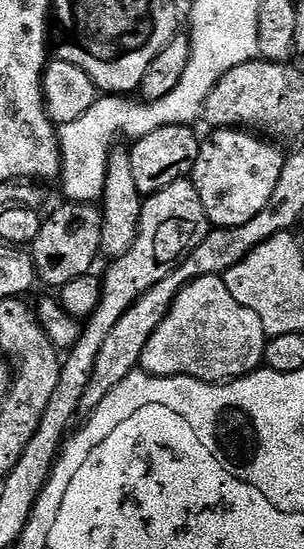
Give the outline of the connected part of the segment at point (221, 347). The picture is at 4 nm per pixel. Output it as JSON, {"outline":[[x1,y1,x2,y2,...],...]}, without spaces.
{"outline":[[204,276,178,293,168,316,164,316,160,328,152,332,144,348,140,370,151,378,184,376,221,384,259,369,266,356,267,341,260,316,252,308,244,308,228,292,225,277]]}

